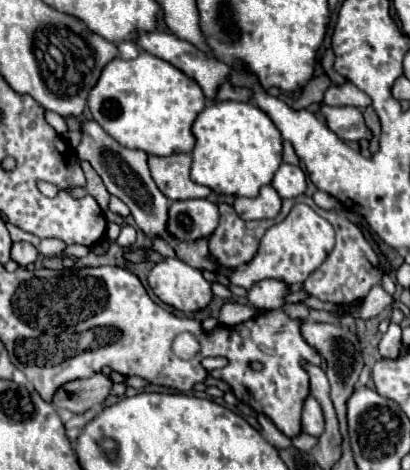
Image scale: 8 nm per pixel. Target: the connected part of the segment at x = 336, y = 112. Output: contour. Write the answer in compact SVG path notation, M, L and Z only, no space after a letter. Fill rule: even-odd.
M322 102L320 114L324 116L328 128L346 142L360 140L360 138L366 138L366 140L372 138L370 130L364 124L362 112L354 106L328 106Z

